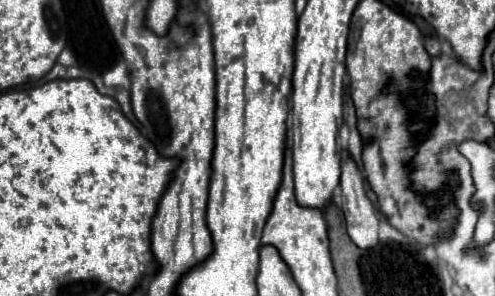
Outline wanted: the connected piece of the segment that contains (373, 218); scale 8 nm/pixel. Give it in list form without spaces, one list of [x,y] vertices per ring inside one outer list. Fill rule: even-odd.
[[[346,160],[346,164],[342,166],[340,190],[342,190],[342,212],[350,240],[362,250],[374,248],[378,244],[380,218],[372,202],[366,198],[362,186],[362,172],[352,160]]]

